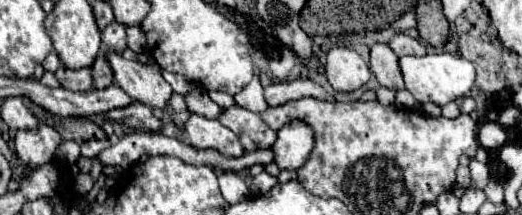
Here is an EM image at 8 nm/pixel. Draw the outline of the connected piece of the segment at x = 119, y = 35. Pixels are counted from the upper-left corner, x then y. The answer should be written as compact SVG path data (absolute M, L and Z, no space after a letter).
M111 22L103 32L101 32L103 44L107 44L109 48L113 48L115 52L123 52L127 48L125 42L125 26L119 22Z

